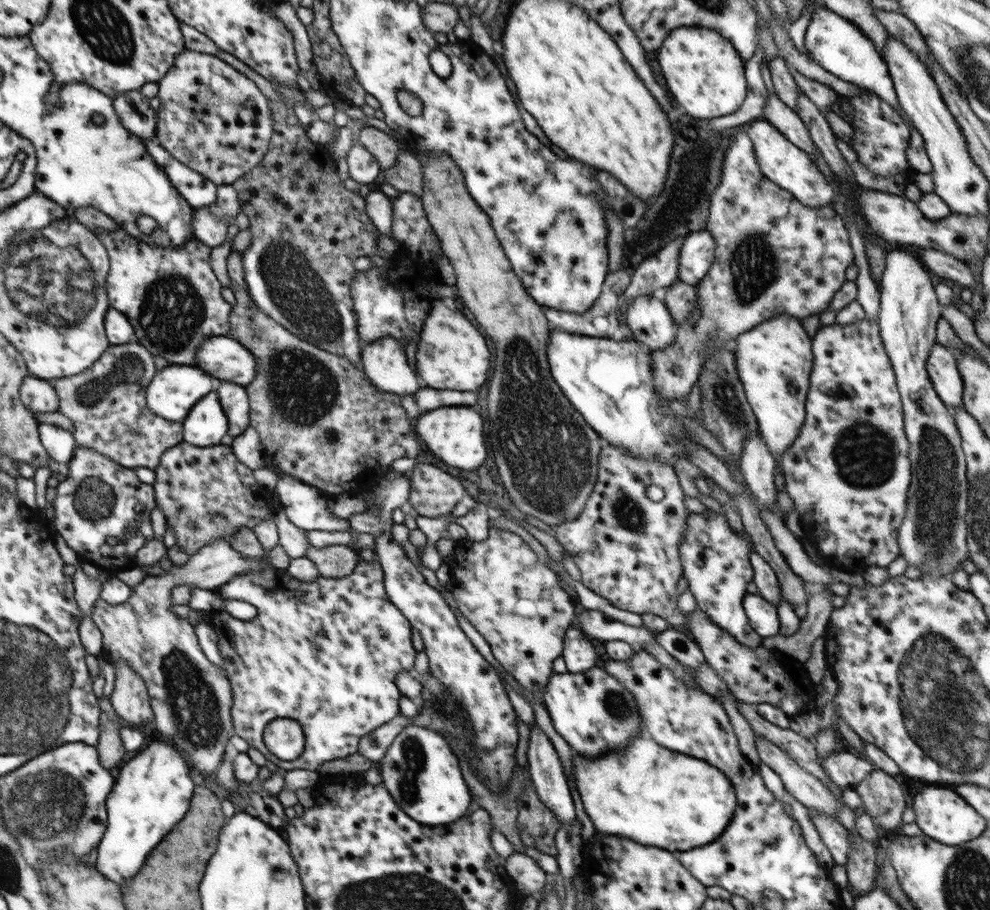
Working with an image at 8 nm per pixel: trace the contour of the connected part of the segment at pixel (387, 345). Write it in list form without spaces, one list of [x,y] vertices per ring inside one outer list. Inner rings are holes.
[[[390,337],[364,345],[362,370],[376,391],[404,397],[422,388],[420,378],[408,364],[405,346]]]

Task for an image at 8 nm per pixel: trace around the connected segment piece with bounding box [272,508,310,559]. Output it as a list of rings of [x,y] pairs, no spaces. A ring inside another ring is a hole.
[[[277,508],[272,520],[276,523],[279,534],[279,544],[287,552],[291,559],[302,558],[306,554],[306,549],[310,543],[304,535],[303,528],[298,528],[290,522],[282,509]]]

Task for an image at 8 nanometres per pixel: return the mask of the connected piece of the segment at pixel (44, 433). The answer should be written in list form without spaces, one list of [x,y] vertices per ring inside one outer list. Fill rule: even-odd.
[[[39,423],[39,437],[48,456],[59,464],[69,464],[77,448],[74,435],[54,424]]]

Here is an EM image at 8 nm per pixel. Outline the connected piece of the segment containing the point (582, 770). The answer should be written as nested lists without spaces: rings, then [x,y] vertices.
[[[646,730],[641,731],[641,734],[635,736],[635,738],[629,742],[629,745],[625,746],[625,748],[621,748],[621,750],[613,750],[608,754],[593,756],[593,758],[587,758],[587,756],[581,756],[581,754],[575,753],[573,768],[574,782],[576,782],[578,792],[581,795],[584,810],[586,810],[586,814],[594,824],[596,831],[600,834],[632,838],[634,842],[646,844],[648,847],[656,846],[656,848],[664,848],[664,850],[670,850],[670,852],[686,852],[693,848],[704,847],[704,845],[714,843],[714,841],[724,833],[724,830],[726,830],[726,827],[728,827],[728,824],[732,821],[732,817],[734,817],[734,811],[736,811],[735,788],[721,770],[718,770],[716,767],[708,764],[705,760],[700,760],[693,756],[686,756],[660,746],[660,744],[658,744],[652,738],[652,735]]]

